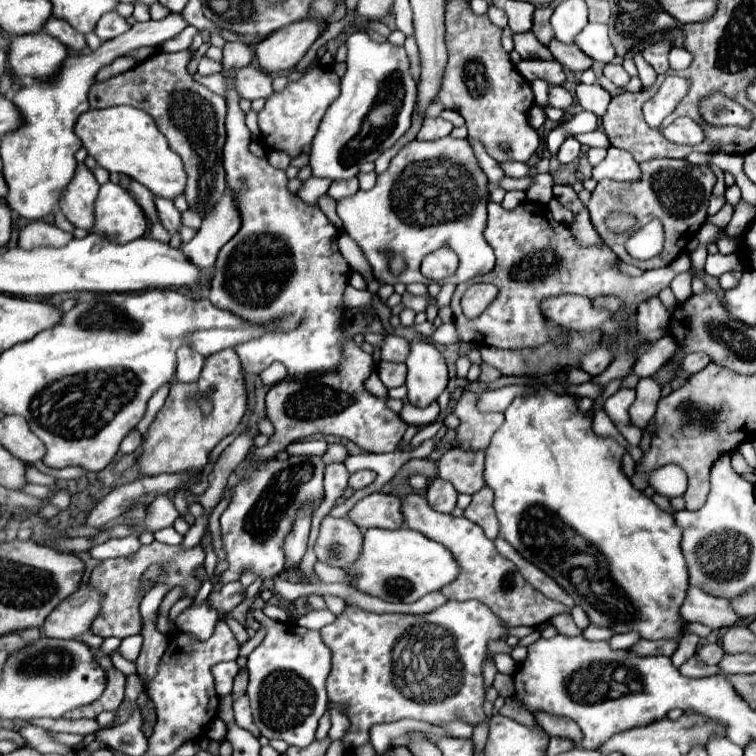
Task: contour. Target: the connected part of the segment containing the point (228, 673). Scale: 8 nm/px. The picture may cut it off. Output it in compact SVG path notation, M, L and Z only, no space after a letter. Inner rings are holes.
M227 661L227 663L217 663L211 673L213 673L213 679L215 679L215 691L219 697L225 697L231 693L231 685L233 685L233 679L239 671L239 665L235 661Z

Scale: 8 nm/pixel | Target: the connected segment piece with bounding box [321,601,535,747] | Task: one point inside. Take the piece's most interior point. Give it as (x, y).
(429, 667)

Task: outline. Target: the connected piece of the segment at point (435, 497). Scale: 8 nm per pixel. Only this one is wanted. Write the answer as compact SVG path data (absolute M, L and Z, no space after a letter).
M439 477L429 481L429 487L425 493L427 493L429 505L439 513L451 513L457 507L457 491L453 489L451 483Z

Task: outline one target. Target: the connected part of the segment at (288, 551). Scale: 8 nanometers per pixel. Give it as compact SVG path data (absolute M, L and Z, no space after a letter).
M297 515L297 523L293 525L291 533L285 539L285 571L293 571L305 551L307 551L307 537L311 527L311 515Z

